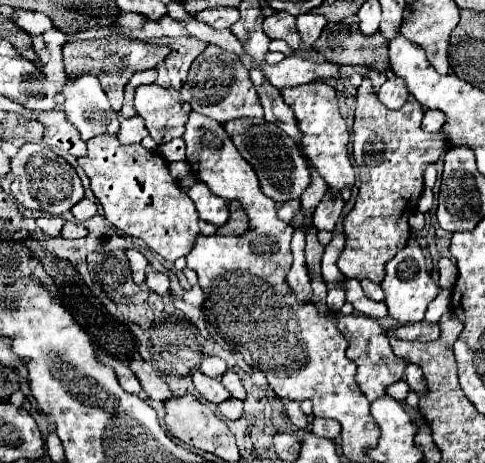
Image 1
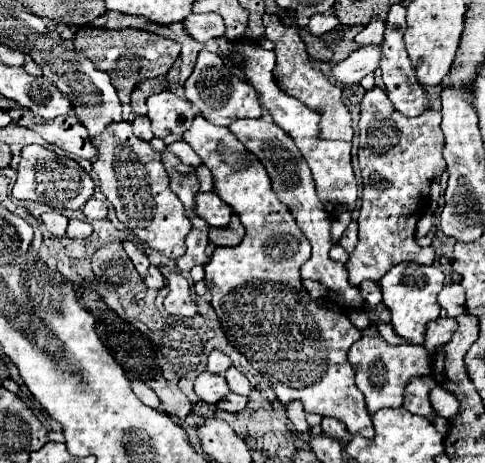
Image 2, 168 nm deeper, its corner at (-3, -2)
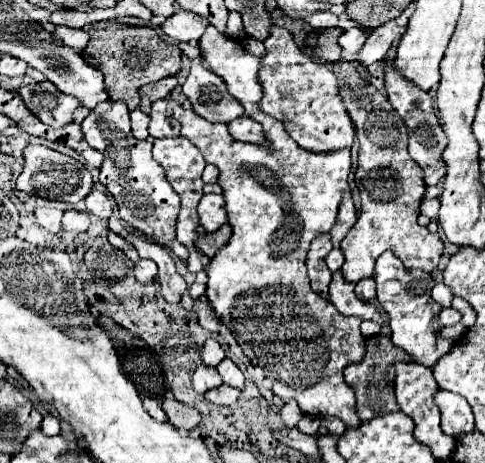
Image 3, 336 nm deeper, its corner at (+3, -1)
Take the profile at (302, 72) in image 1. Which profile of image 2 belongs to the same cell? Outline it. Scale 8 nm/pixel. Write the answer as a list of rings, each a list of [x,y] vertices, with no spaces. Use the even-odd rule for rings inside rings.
[[[369,44],[355,50],[347,60],[333,66],[333,78],[345,84],[361,82],[369,72],[375,72],[381,60],[381,44]]]

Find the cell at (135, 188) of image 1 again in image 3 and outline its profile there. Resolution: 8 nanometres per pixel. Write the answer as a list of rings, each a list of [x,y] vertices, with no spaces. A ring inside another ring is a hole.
[[[105,101],[99,103],[81,123],[81,131],[87,143],[101,151],[105,161],[99,169],[99,181],[107,187],[107,191],[115,197],[119,215],[131,227],[147,235],[151,241],[157,241],[163,247],[169,247],[181,261],[187,259],[187,249],[175,237],[175,223],[179,213],[179,197],[173,187],[167,183],[165,171],[151,157],[151,143],[139,141],[131,135],[129,111],[121,101]]]

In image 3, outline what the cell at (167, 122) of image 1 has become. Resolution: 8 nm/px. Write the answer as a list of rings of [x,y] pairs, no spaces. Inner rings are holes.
[[[165,97],[151,105],[151,123],[149,123],[149,135],[151,137],[179,137],[179,121],[173,117],[173,109],[181,107],[177,101]]]

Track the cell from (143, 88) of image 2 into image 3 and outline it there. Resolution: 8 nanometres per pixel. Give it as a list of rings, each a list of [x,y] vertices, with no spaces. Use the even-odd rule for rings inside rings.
[[[165,77],[165,79],[161,79],[161,81],[143,85],[143,87],[141,87],[141,93],[139,93],[139,97],[141,97],[139,109],[141,109],[143,113],[149,113],[151,103],[157,101],[157,99],[167,97],[167,95],[173,91],[175,85],[177,85],[177,79],[175,79],[175,77]]]

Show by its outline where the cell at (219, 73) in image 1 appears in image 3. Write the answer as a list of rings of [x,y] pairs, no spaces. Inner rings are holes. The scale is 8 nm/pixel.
[[[201,57],[193,61],[183,93],[191,101],[193,111],[213,123],[229,123],[245,113],[243,105],[229,95],[227,85],[203,65]]]

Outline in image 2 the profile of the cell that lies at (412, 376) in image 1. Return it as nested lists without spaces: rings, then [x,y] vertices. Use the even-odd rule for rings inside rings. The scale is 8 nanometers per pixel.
[[[437,386],[437,388],[431,390],[429,398],[431,398],[431,406],[433,406],[433,408],[437,410],[437,414],[443,416],[445,420],[453,420],[455,416],[459,416],[461,404],[459,404],[459,400],[455,398],[455,394],[451,394],[451,392],[447,392],[445,388]]]

